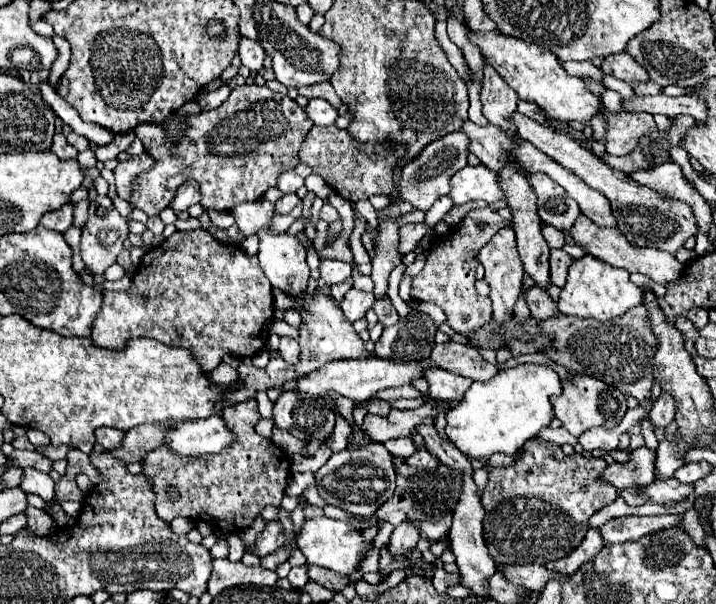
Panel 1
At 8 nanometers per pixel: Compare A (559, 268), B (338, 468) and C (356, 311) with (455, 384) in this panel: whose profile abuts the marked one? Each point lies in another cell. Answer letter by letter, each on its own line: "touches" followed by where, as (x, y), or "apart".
A: apart
B: apart
C: apart

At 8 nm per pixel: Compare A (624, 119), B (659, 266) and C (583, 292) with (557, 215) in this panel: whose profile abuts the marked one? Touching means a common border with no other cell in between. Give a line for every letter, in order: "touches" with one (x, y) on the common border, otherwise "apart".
A: apart
B: touches (573, 223)
C: apart

